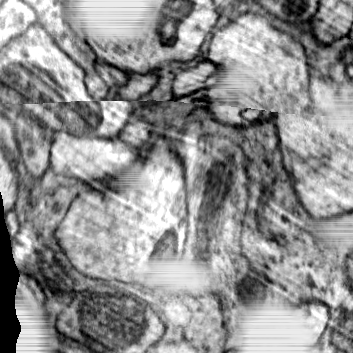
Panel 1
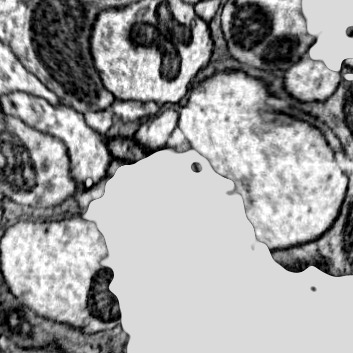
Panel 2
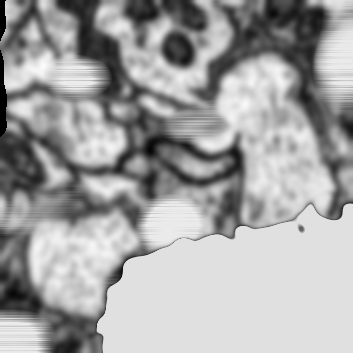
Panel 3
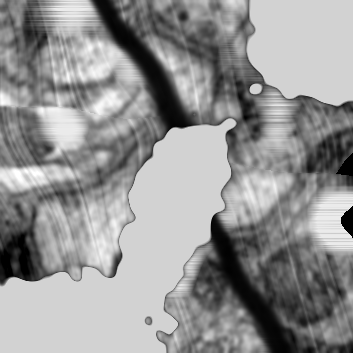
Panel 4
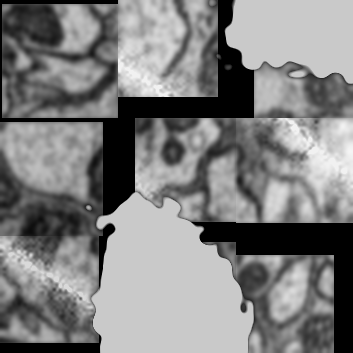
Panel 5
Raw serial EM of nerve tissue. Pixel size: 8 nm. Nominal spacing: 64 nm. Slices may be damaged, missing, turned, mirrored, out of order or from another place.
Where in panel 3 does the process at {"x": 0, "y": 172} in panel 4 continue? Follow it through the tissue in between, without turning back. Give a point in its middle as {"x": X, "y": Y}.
{"x": 99, "y": 190}

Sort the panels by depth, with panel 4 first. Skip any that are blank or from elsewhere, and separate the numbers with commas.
4, 1, 5, 3, 2

